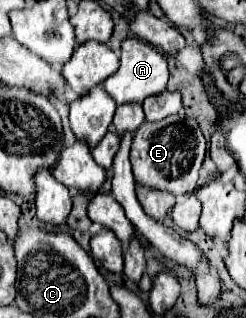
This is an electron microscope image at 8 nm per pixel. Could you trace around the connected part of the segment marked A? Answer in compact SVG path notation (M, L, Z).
M127 38L121 44L121 64L119 64L117 72L111 74L103 82L103 88L111 94L111 98L117 104L125 104L125 102L139 102L141 104L147 96L161 94L167 86L167 78L169 78L167 56L151 44L145 44L137 38Z

